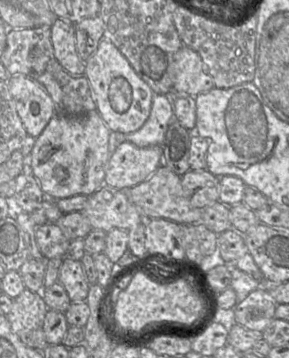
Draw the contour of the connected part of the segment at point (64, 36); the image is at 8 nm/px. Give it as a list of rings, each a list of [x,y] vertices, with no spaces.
[[[58,18],[50,27],[54,55],[61,66],[73,76],[85,73],[85,62],[77,53],[75,24]]]

